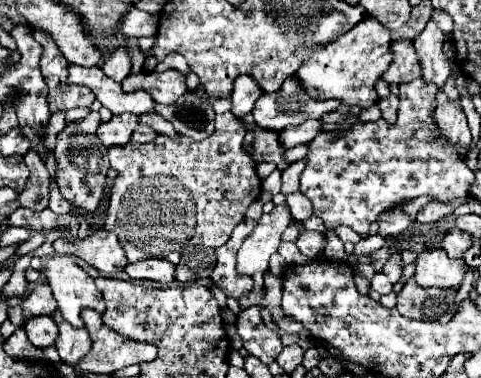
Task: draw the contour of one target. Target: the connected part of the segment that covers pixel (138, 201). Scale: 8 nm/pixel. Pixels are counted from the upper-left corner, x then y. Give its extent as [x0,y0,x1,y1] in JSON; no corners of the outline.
[105,100,261,262]

